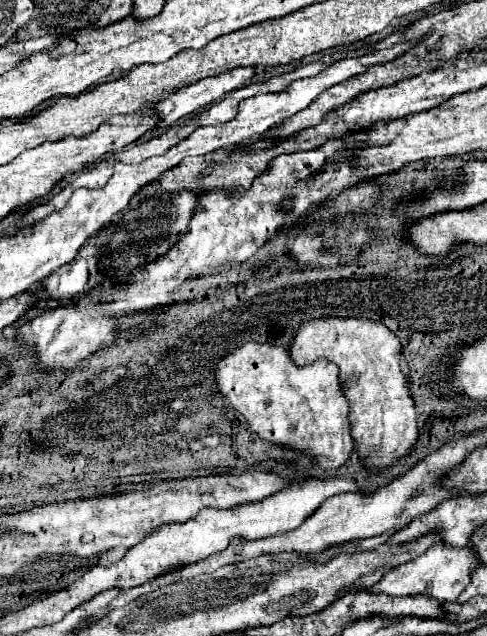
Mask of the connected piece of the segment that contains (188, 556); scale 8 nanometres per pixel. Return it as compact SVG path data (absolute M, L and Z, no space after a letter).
M335 477L335 479L311 479L303 483L293 483L257 503L245 503L239 507L231 507L229 511L201 511L195 519L187 523L175 523L171 527L161 527L159 531L145 537L141 543L131 547L125 557L117 563L129 563L129 587L137 583L145 583L153 577L171 573L173 569L187 567L197 563L209 555L223 551L231 537L245 537L245 539L261 539L271 537L277 533L291 531L299 527L327 497L355 491L357 485L351 479Z

